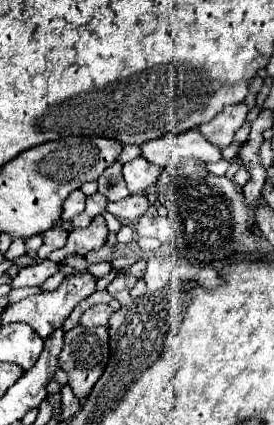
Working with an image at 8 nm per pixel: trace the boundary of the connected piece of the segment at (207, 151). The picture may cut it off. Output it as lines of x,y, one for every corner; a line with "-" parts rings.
190,129
182,135
164,135
142,145
142,157
158,167
178,165
184,157
194,157
198,161
218,161
220,149
204,139
198,129

